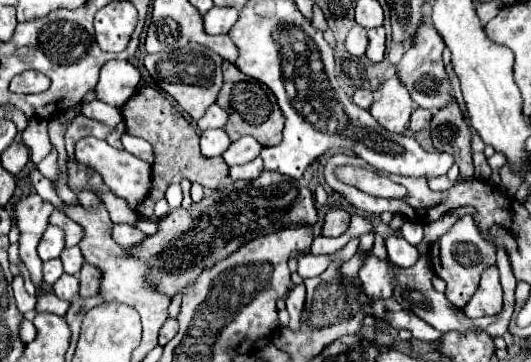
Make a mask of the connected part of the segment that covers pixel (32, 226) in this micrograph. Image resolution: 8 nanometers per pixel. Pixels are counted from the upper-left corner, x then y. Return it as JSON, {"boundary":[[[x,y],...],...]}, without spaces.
{"boundary":[[[40,195],[22,197],[16,205],[16,223],[20,229],[20,259],[26,263],[32,283],[40,287],[42,279],[42,259],[38,257],[38,243],[48,227],[48,217],[54,207]]]}

